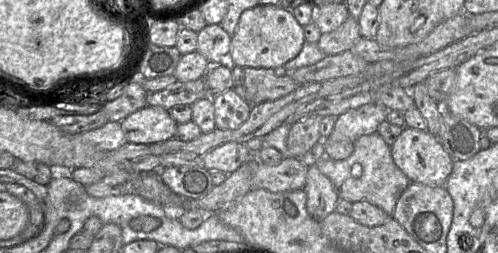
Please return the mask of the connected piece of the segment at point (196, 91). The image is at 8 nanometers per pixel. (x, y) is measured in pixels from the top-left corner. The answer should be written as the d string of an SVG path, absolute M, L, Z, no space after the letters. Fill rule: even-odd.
M204 76L191 81L176 81L162 90L148 92L146 103L169 110L178 104L192 105L203 96L206 96Z

